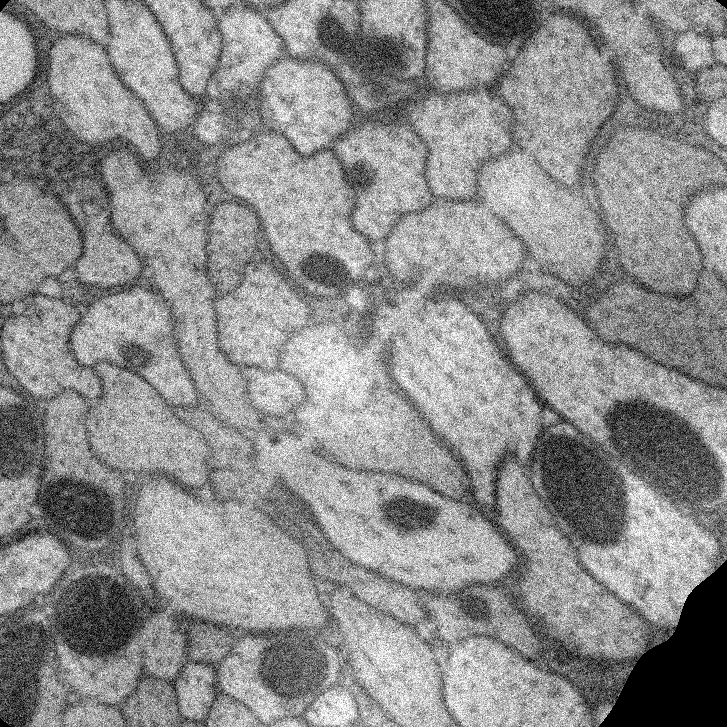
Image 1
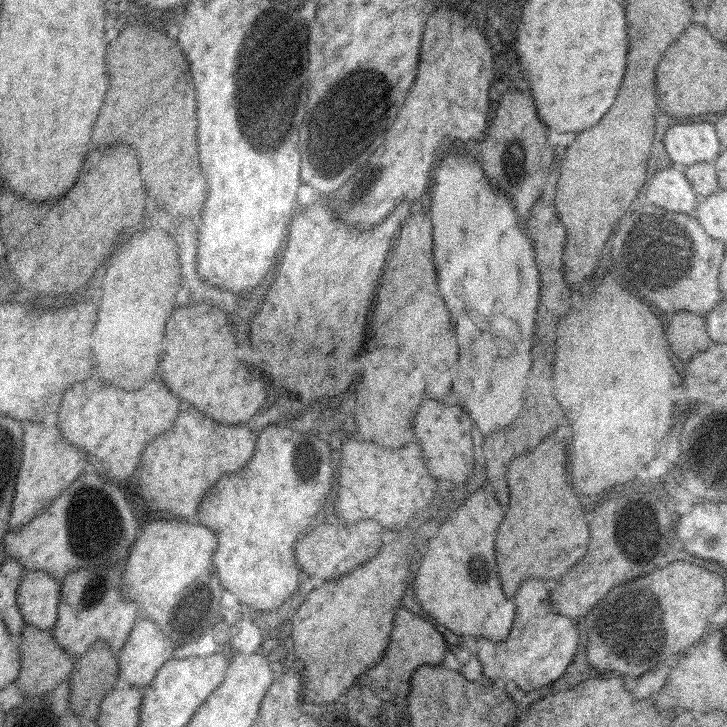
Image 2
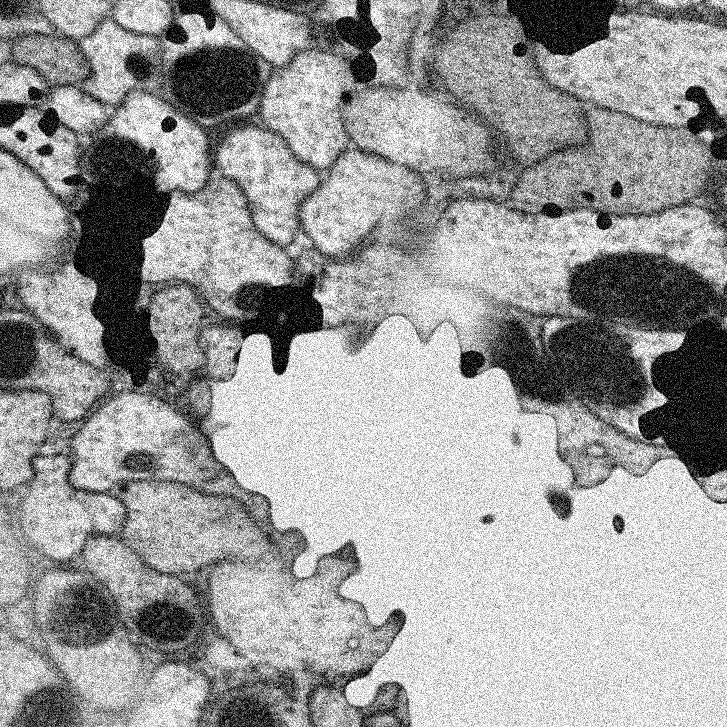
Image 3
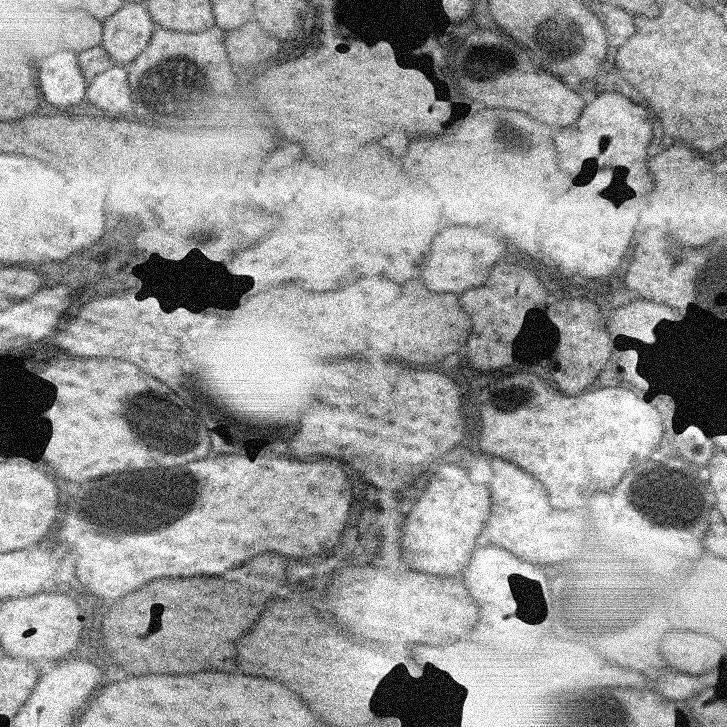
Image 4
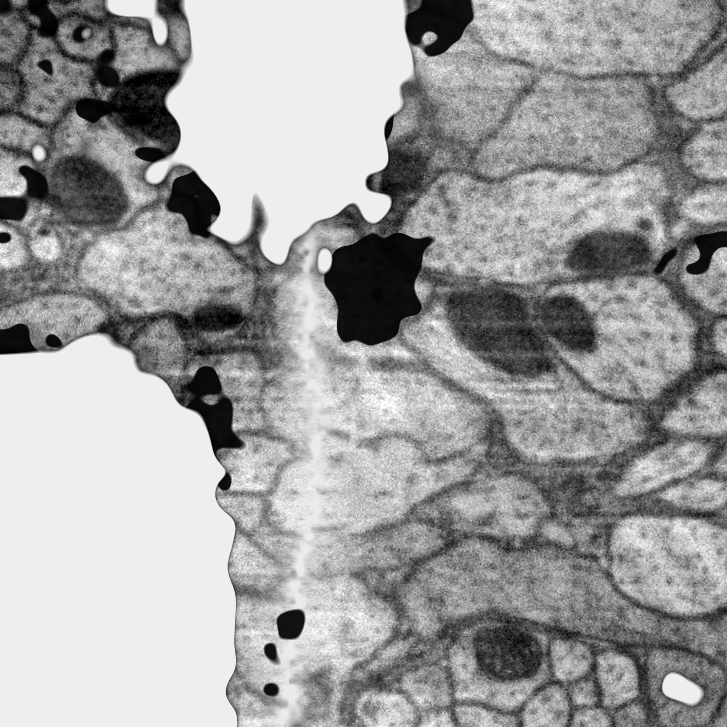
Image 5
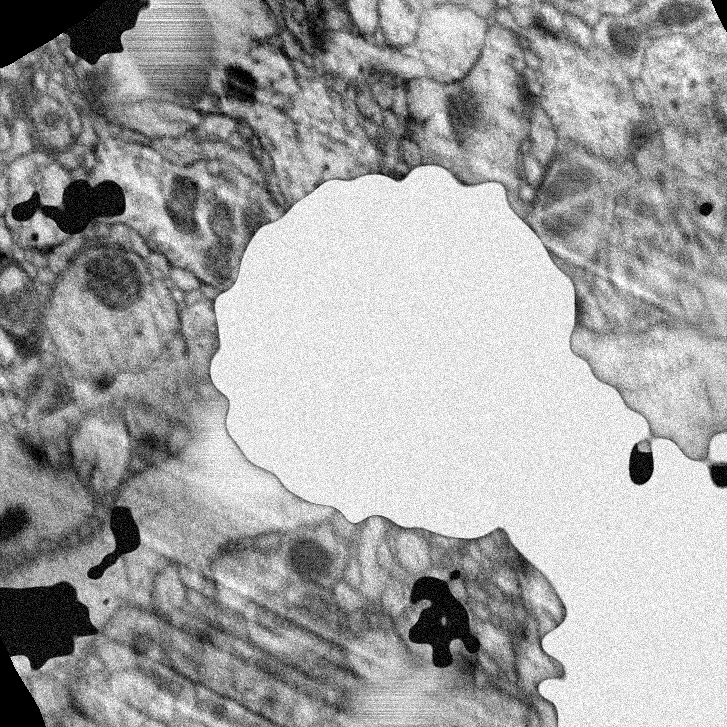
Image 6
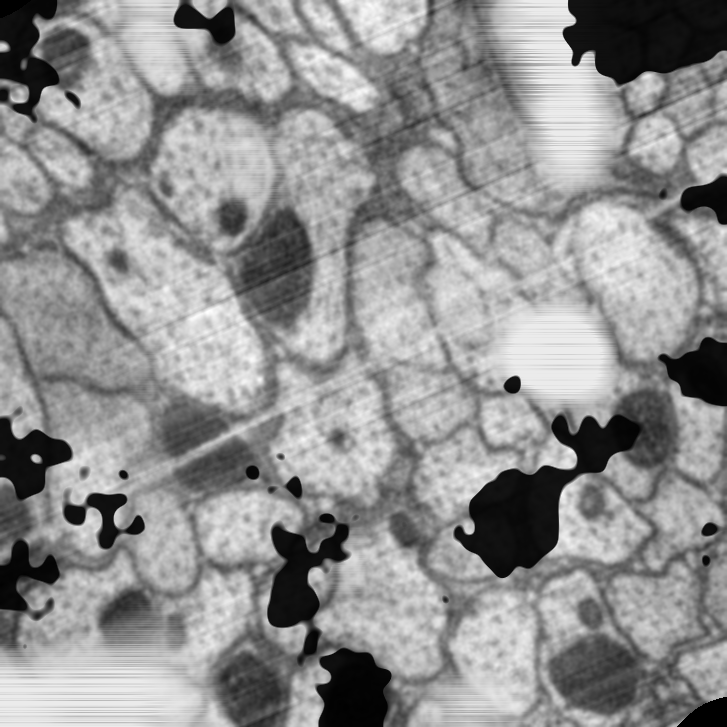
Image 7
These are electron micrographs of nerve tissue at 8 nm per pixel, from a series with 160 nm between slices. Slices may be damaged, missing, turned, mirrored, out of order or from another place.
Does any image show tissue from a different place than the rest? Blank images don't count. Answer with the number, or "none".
6

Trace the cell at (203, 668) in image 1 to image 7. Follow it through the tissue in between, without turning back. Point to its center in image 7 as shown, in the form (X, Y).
(642, 93)

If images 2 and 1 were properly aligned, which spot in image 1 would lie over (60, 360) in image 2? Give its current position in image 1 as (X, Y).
(531, 111)

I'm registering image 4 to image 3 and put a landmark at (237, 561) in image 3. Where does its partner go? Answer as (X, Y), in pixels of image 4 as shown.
(424, 140)

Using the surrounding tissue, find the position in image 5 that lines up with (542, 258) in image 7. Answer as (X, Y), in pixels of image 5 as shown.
(358, 561)

